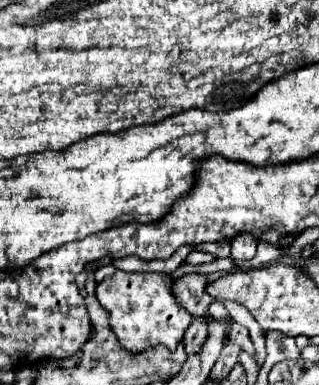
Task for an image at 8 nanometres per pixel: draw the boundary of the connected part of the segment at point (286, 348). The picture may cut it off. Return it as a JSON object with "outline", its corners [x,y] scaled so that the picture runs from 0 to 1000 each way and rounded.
{"outline":[[[834,860],[834,917],[840,917],[840,927],[821,948],[840,948],[840,953],[853,953],[859,943],[890,938],[890,932],[940,927],[922,875],[903,875],[890,865],[853,865],[853,860]]]}

